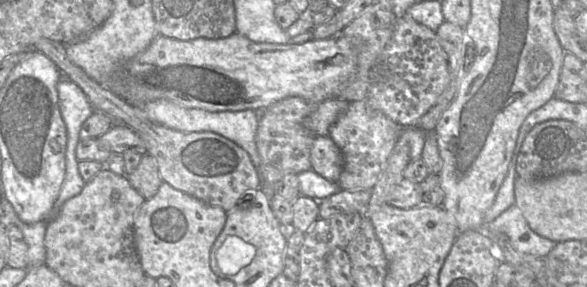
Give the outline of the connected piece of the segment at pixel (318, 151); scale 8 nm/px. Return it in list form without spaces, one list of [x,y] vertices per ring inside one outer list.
[[[315,136],[310,162],[314,172],[330,182],[337,183],[343,170],[343,156],[329,136]]]

